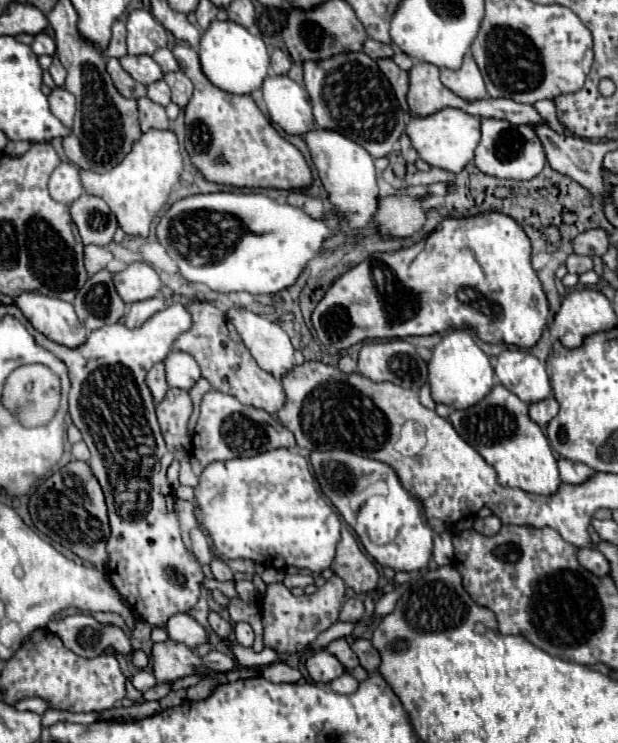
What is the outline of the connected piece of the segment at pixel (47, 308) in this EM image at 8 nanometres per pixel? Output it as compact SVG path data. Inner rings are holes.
M27 291L15 299L15 305L23 311L33 329L63 347L79 347L89 335L77 319L73 305L67 301Z

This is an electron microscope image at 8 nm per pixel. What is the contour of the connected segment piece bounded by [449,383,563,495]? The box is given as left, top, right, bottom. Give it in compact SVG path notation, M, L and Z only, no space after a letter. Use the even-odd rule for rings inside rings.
M497 383L481 403L463 411L453 411L449 421L455 431L497 471L497 481L501 485L517 487L535 495L553 495L563 483L557 459L541 427L531 421L527 409L529 405L525 401Z

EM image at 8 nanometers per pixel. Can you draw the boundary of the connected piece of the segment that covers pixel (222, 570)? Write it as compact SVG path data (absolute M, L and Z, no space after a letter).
M213 559L211 561L211 571L213 571L213 575L215 575L217 581L233 581L233 571L223 561Z

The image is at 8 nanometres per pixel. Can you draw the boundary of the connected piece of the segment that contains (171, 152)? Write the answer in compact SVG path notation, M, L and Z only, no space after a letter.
M149 129L141 135L141 139L137 139L137 143L133 143L129 155L125 155L125 159L117 163L117 167L107 173L81 171L81 183L87 193L101 197L111 207L121 229L127 235L147 237L155 213L165 205L171 189L179 183L181 171L183 157L175 133L169 129Z

